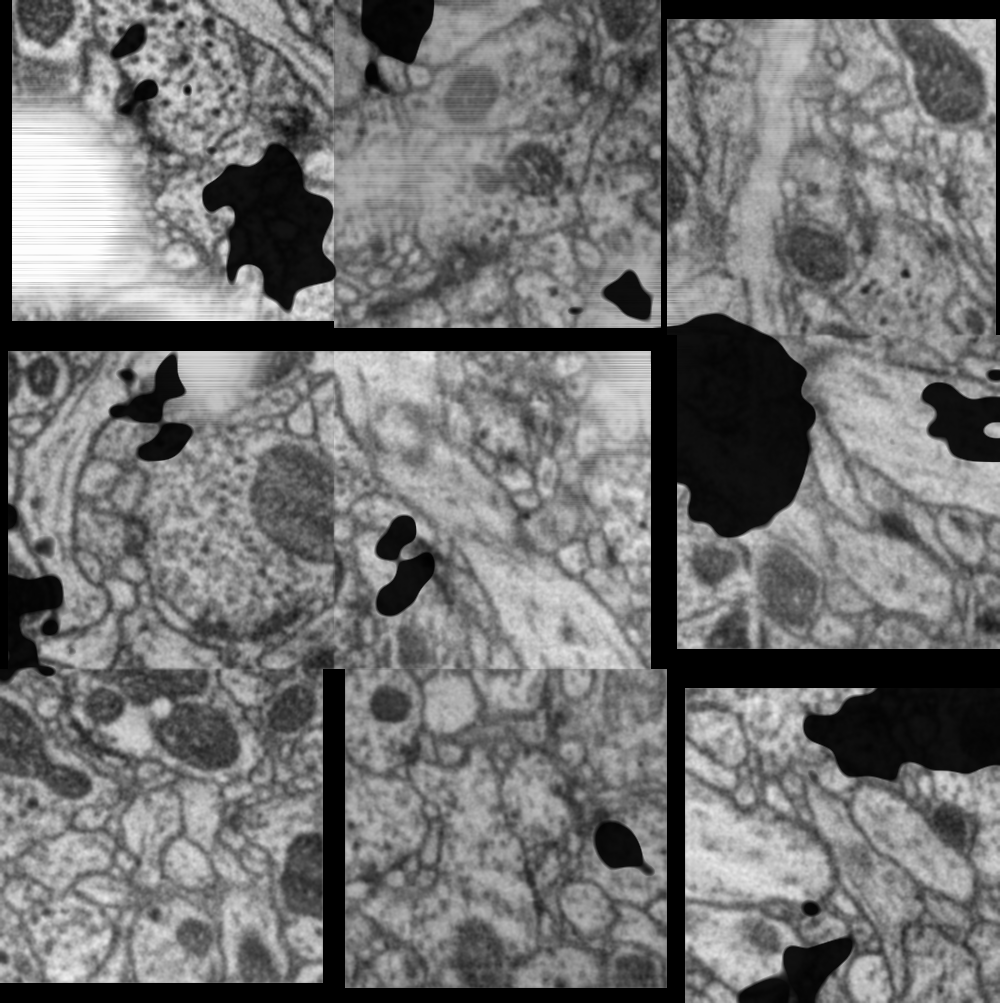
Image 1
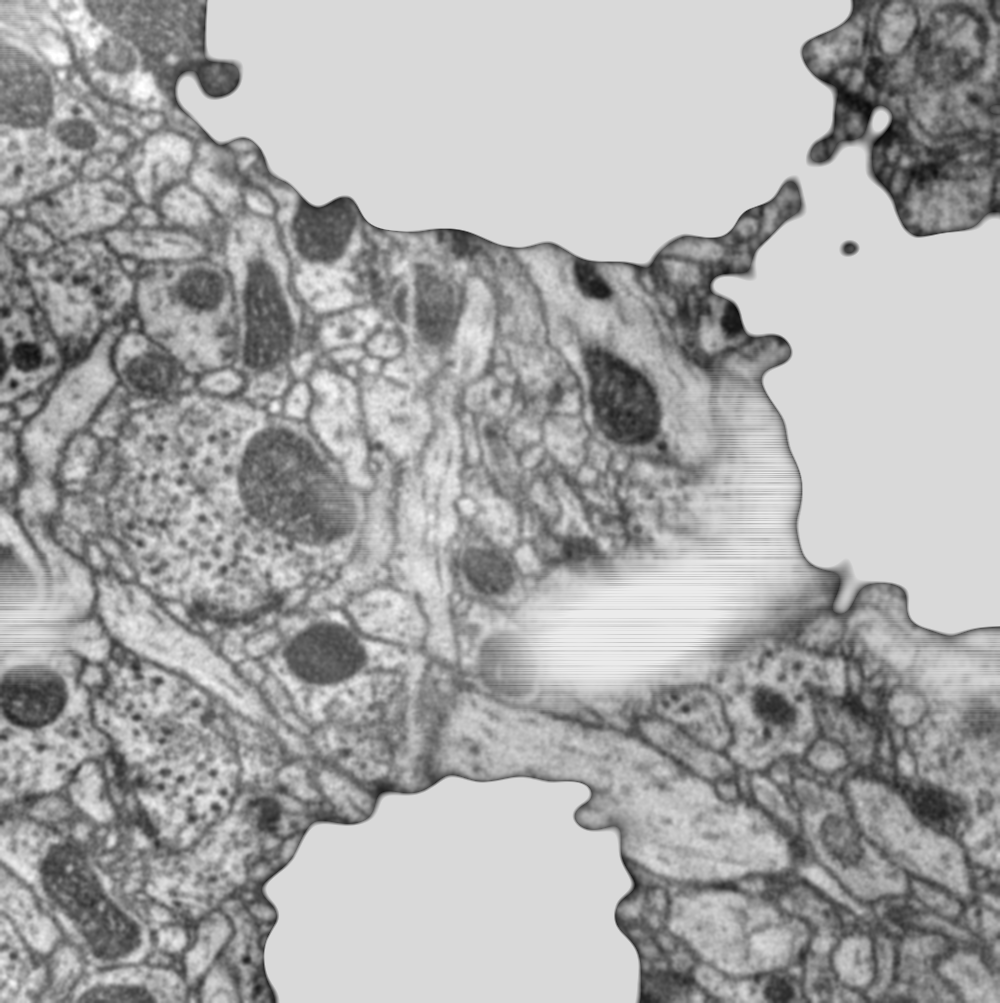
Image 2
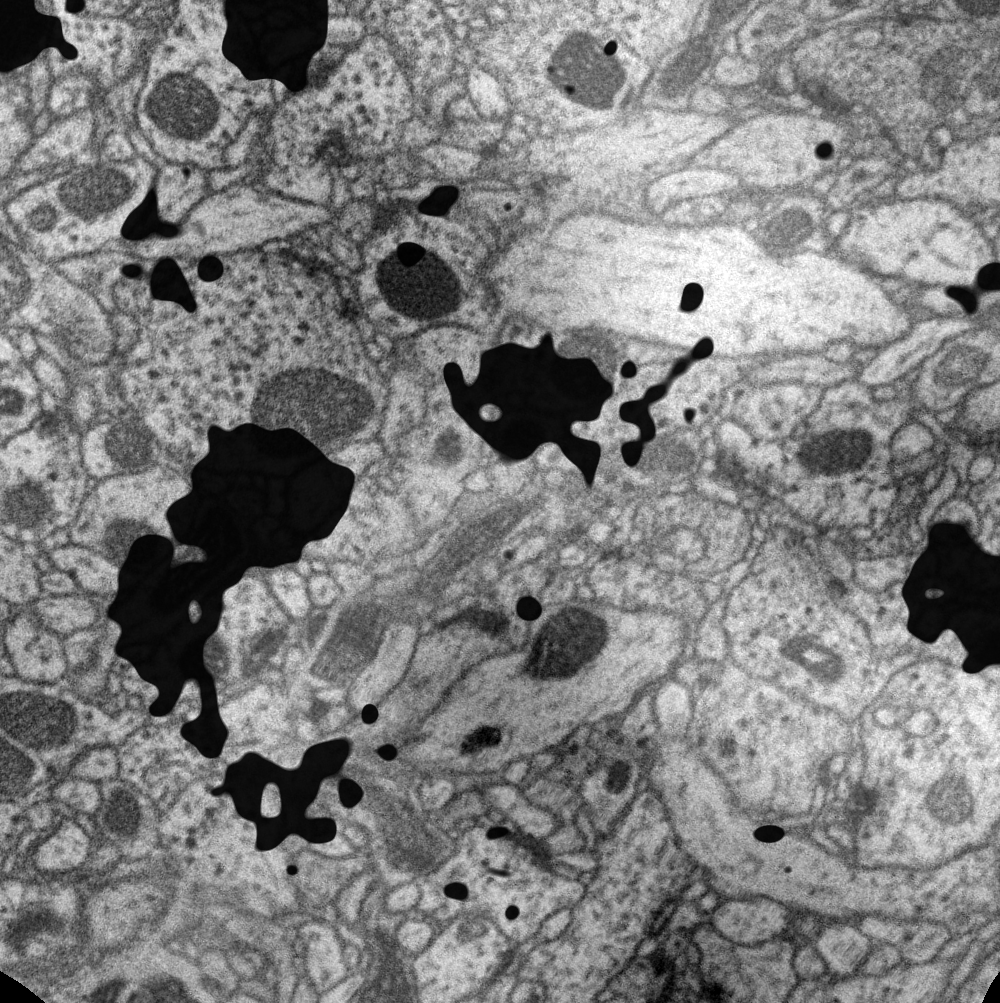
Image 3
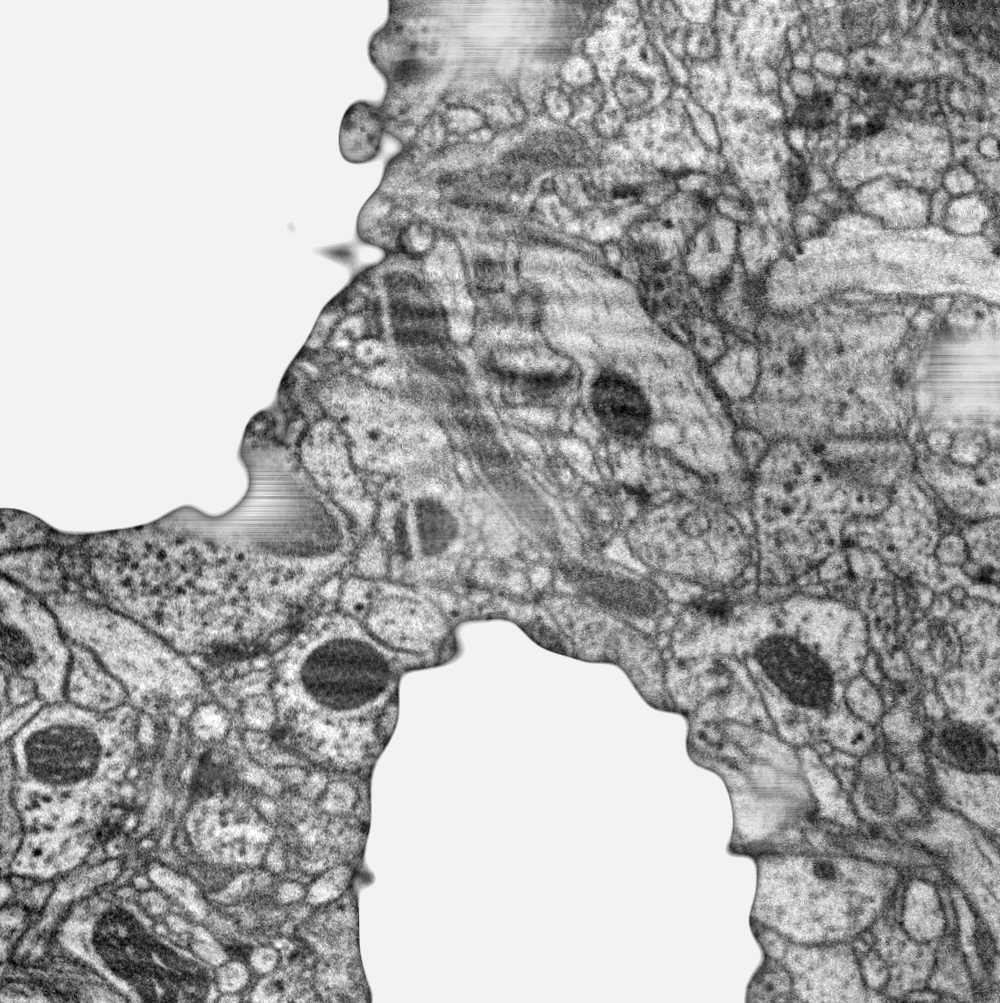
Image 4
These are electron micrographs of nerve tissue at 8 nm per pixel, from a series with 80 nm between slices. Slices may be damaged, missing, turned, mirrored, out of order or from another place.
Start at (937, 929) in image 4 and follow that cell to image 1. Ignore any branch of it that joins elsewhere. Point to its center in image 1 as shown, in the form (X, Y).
(871, 982)

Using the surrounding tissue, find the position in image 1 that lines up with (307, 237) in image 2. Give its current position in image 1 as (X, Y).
(297, 885)

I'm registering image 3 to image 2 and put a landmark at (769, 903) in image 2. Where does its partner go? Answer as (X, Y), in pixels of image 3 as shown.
(928, 279)

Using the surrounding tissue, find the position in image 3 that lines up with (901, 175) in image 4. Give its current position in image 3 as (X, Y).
(754, 951)

